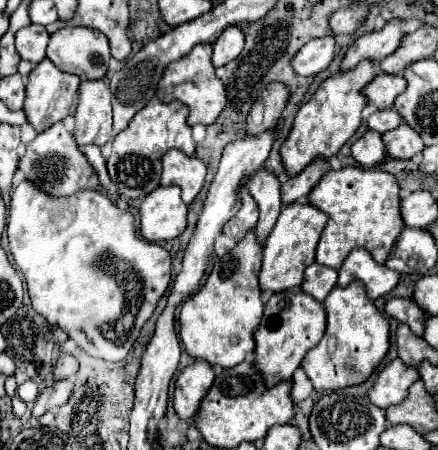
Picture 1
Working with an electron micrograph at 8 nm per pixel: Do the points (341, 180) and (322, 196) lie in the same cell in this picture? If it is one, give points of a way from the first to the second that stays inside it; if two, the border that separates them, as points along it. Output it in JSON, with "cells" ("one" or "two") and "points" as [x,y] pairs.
{"cells":"one","points":[[337,175]]}

